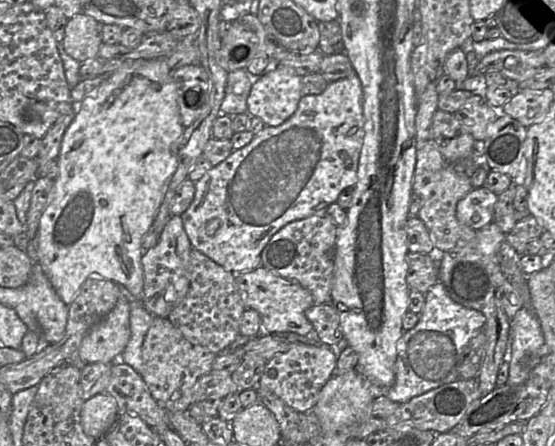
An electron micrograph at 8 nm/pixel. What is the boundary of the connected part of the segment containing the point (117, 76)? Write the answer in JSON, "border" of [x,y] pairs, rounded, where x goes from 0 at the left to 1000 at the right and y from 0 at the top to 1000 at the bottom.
{"border":[[[299,130],[227,135],[204,168],[187,179],[164,211],[155,215],[137,244],[135,262],[119,291],[105,352],[106,395],[99,404],[95,444],[72,491],[67,531],[68,590],[108,670],[123,684],[132,677],[150,635],[164,621],[182,621],[214,637],[236,673],[256,675],[259,619],[256,581],[256,534],[272,513],[288,460],[295,446],[306,404],[319,381],[321,316],[330,303],[330,283],[321,229],[319,200],[312,179],[312,159]]]}

